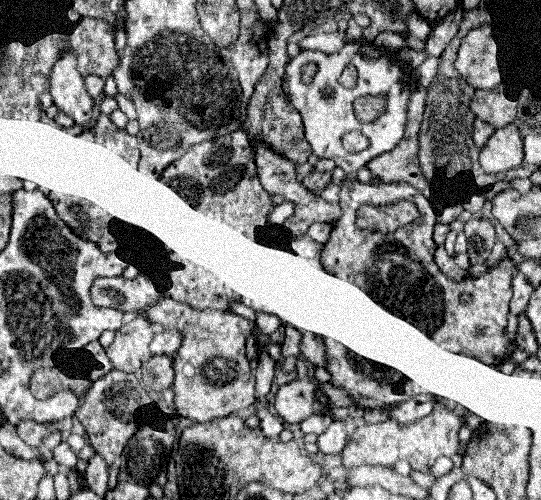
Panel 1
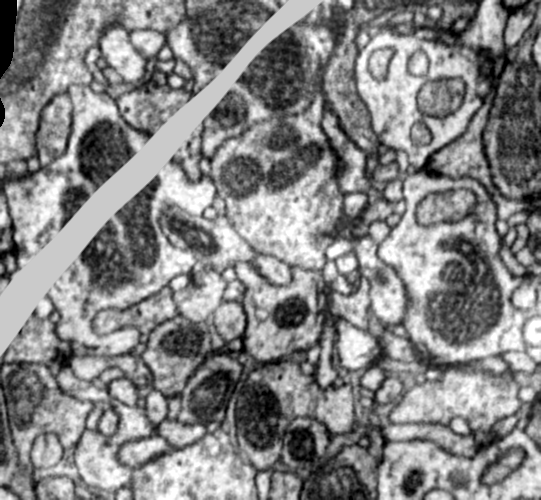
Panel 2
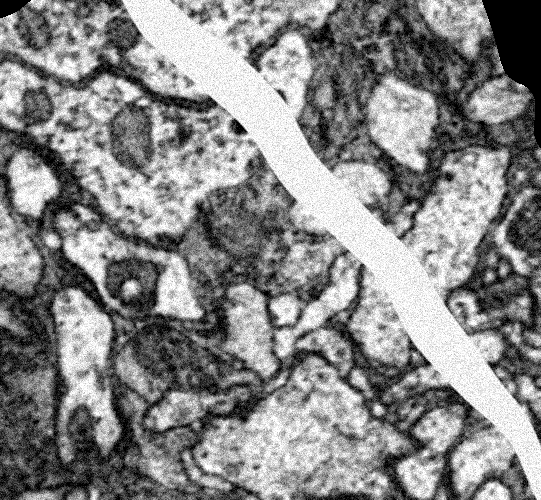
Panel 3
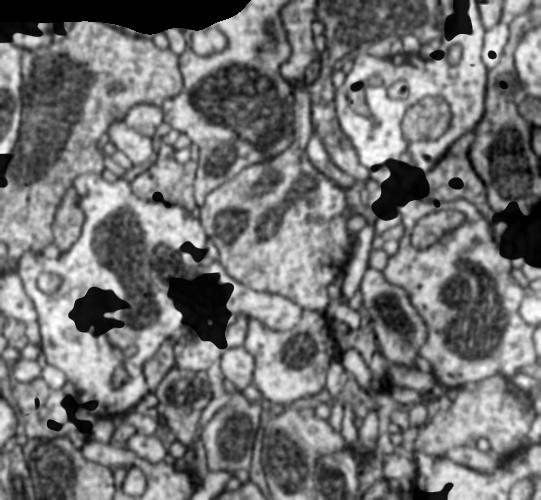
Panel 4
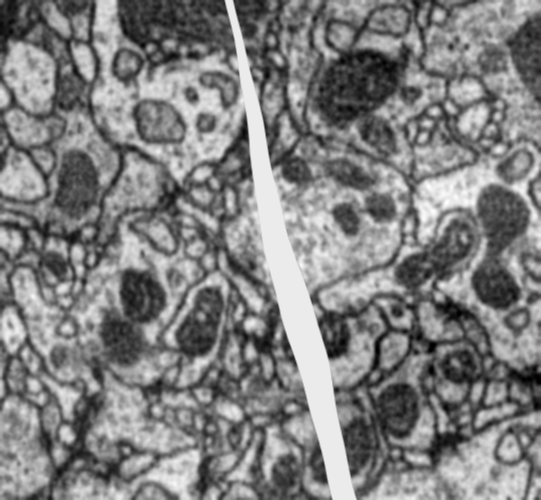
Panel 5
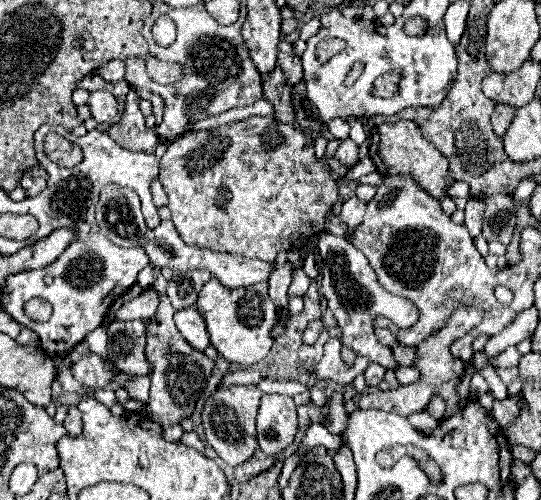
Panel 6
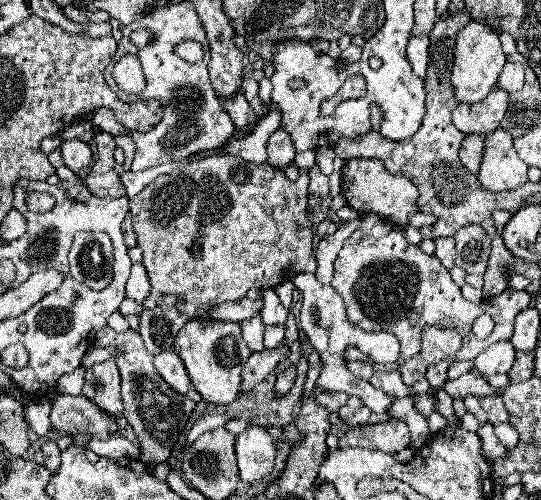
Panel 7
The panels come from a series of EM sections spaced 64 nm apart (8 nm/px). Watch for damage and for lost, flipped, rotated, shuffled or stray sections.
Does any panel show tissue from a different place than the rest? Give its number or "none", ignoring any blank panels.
3

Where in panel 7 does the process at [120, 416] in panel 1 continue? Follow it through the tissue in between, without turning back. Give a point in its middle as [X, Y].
[102, 385]

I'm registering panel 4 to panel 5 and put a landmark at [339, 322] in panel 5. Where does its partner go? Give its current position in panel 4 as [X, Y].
[288, 337]

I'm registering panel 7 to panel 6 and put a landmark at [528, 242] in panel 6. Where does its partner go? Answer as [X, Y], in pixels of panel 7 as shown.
[503, 271]

